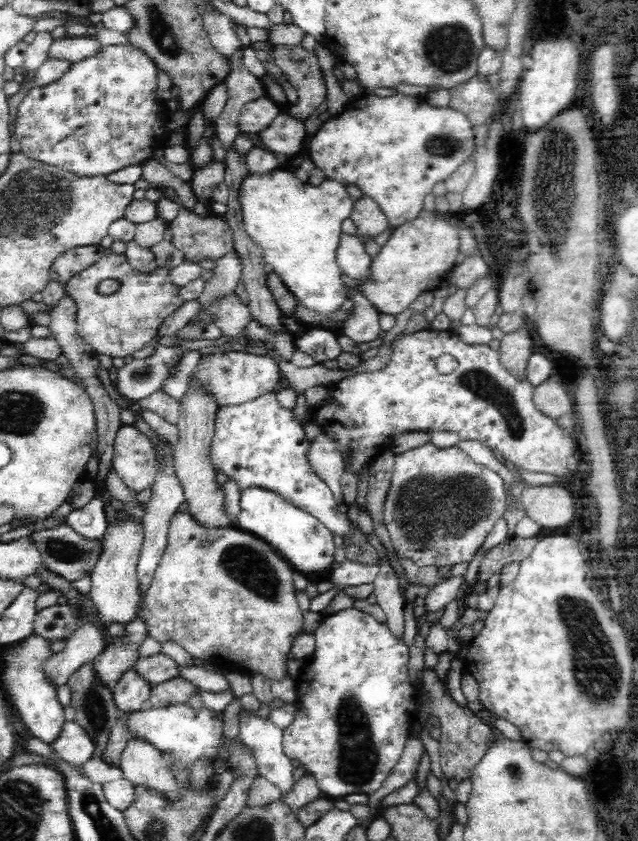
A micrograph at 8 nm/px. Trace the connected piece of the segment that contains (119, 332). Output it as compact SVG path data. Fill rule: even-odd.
M112 253L109 255L102 255L102 258L98 259L93 266L87 267L80 275L76 275L75 278L72 278L67 285L65 286L65 293L70 296L72 300L76 303L76 322L77 322L77 331L80 337L84 339L86 344L89 344L99 355L107 354L113 358L120 357L124 358L125 356L130 356L136 352L136 350L142 350L154 336L157 335L158 327L162 324L163 318L166 315L172 314L172 312L176 312L184 304L182 298L180 298L180 287L175 286L170 279L171 270L168 268L162 268L162 266L158 266L154 272L148 272L142 274L142 272L137 272L132 268L132 266L128 263L125 254L116 254Z

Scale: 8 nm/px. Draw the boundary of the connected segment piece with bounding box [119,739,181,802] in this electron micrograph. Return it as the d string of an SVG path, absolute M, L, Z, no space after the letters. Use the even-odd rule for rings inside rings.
M142 739L130 740L121 755L124 778L134 785L152 789L168 801L181 797L181 786L174 780L161 754Z

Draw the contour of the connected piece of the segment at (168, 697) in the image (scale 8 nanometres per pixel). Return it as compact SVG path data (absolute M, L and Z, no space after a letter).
M176 677L151 688L147 706L157 709L164 706L187 704L195 696L197 687L190 682Z

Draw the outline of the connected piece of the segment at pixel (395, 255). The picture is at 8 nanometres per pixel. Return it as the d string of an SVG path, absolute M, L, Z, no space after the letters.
M416 217L414 220L411 220L410 222L406 222L406 224L402 224L402 226L399 226L398 228L392 230L391 235L388 237L388 240L384 243L384 246L381 246L381 249L377 252L376 256L371 257L372 259L372 268L370 268L370 279L372 280L361 280L355 283L349 282L348 287L348 298L349 298L349 288L350 287L355 287L355 290L362 294L362 296L365 296L373 305L374 308L379 313L382 314L400 314L400 312L404 312L418 296L423 291L434 291L438 286L440 286L443 282L443 279L447 276L447 273L449 270L454 268L455 260L456 260L456 255L458 254L458 249L459 249L459 232L451 225L451 224L446 224L445 220L424 220L424 218Z

